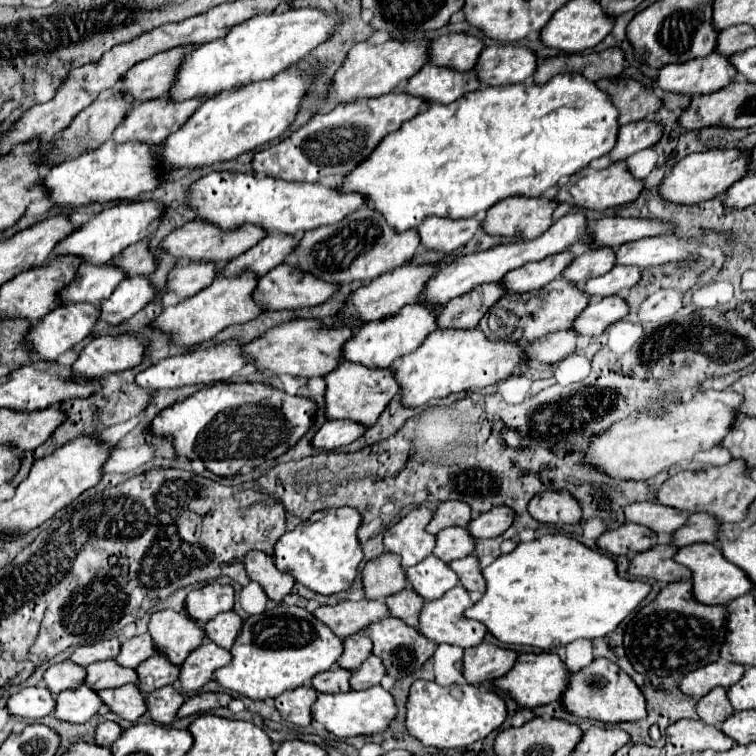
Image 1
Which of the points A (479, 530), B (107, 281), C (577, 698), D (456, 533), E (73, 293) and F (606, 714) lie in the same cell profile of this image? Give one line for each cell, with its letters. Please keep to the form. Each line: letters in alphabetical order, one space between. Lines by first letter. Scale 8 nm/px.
A
B E
C F
D

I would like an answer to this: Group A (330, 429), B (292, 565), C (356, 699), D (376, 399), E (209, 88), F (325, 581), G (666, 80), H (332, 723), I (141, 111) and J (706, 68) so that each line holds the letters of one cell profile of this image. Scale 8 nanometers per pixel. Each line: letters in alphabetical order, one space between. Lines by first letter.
A
B F
C H
D
E
G J
I

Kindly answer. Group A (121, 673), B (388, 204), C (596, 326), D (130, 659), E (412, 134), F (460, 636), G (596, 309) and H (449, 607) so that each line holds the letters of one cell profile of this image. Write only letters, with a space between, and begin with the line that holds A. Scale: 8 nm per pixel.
A
B E
C G
D
F H

